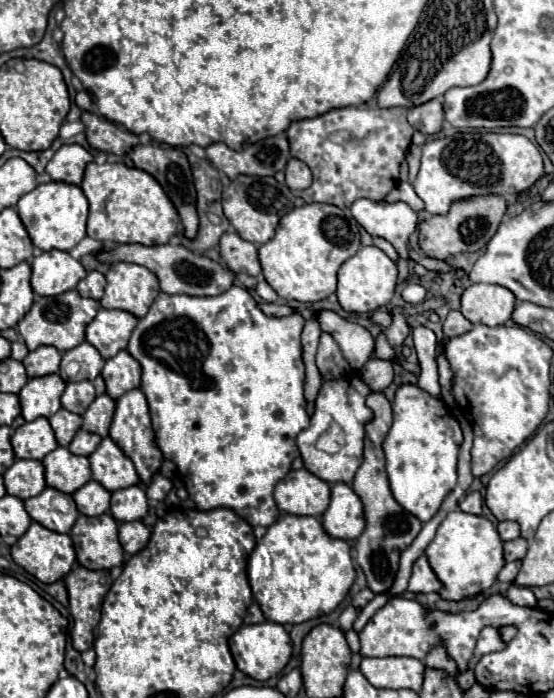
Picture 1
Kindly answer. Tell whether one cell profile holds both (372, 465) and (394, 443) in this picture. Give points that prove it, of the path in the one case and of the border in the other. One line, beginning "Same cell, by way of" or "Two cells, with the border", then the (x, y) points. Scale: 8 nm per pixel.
Two cells, with the border (391, 401), (392, 425), (387, 436), (384, 438), (382, 448), (386, 457), (386, 470), (393, 497), (405, 509)

